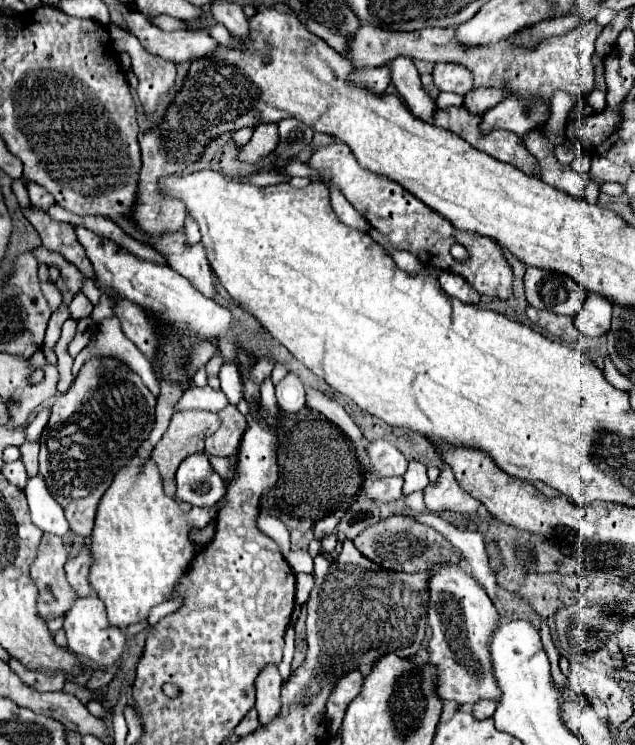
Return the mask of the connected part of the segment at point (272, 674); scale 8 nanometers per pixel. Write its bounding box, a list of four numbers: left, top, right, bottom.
[257,666,283,726]

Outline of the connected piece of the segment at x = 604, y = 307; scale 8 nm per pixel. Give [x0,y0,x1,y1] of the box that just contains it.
[575,294,611,338]

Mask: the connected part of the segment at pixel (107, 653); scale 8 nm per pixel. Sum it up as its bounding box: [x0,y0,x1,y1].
[63,592,125,666]

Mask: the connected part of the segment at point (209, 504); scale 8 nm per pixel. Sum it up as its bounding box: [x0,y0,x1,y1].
[177,454,225,508]

